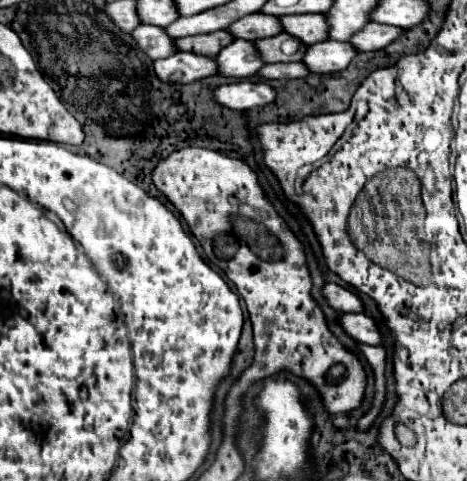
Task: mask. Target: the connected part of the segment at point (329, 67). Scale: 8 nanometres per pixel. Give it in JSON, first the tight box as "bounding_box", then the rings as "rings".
{"bounding_box":[304,40,358,74],"rings":[[[326,40],[310,46],[310,52],[306,52],[304,64],[314,74],[326,74],[326,72],[342,72],[350,66],[350,62],[358,56],[358,50],[350,42],[338,42],[338,40]]]}

